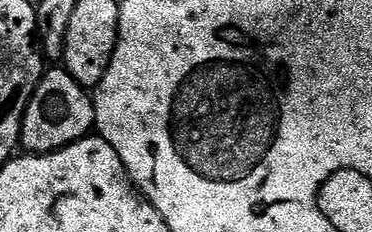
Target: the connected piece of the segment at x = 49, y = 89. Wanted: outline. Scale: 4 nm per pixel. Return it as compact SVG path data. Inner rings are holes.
M50 68L43 72L42 80L34 88L30 102L26 104L26 114L22 117L20 145L30 155L54 153L65 145L76 143L94 129L94 98L87 86L76 83L65 68Z

